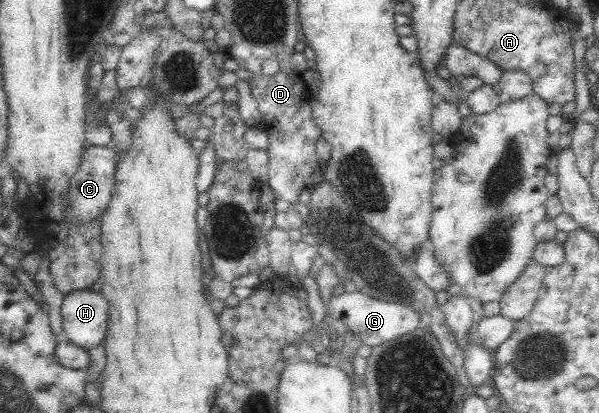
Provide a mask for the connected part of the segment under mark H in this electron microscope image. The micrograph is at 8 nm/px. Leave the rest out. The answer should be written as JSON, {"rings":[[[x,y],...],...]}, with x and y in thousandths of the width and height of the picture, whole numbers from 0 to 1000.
{"rings":[[[152,697],[115,705],[107,717],[100,758],[105,797],[119,831],[150,845],[174,823],[182,763],[180,731],[169,705],[154,707]]]}

